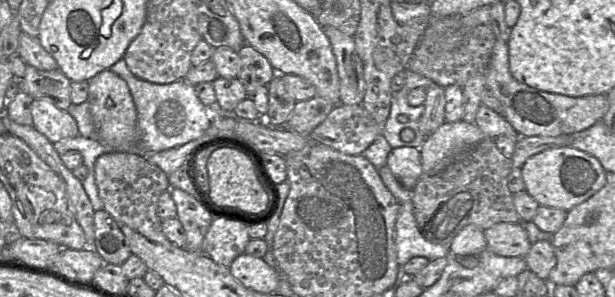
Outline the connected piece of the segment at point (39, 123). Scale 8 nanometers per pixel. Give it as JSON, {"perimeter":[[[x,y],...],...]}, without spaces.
{"perimeter":[[[34,98],[31,103],[33,127],[52,142],[79,135],[77,122],[65,110],[61,110],[45,99]]]}

